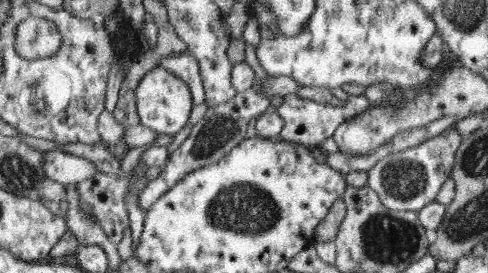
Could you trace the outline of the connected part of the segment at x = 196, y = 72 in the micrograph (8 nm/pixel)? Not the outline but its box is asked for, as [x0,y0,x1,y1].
[160,50,205,105]

